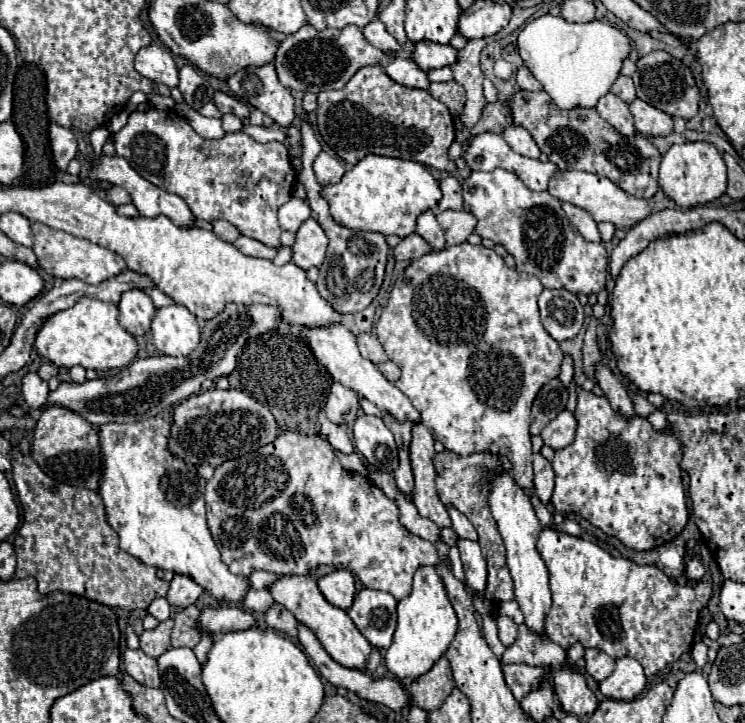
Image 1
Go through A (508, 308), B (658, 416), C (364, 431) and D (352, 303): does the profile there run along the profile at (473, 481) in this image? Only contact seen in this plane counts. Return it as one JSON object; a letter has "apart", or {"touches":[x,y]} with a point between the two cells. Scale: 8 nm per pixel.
{"A":{"touches":[473,452]},"B":"apart","C":"apart","D":"apart"}

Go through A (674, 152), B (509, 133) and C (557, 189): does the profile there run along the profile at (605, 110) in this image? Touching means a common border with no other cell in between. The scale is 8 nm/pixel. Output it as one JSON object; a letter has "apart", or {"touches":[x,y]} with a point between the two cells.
{"A":"apart","B":"apart","C":"apart"}

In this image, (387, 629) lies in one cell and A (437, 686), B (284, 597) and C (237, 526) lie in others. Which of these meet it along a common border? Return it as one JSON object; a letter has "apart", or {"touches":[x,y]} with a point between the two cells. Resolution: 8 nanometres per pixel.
{"A":"apart","B":{"touches":[357,629]},"C":{"touches":[382,590]}}

